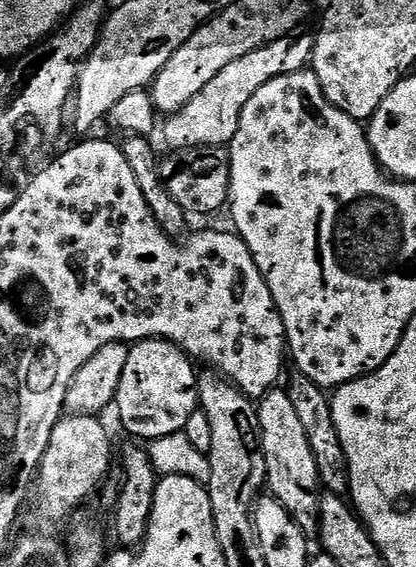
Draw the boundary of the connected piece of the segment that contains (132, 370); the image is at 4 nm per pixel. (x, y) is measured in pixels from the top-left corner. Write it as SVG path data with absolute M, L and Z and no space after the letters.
M147 338L129 349L126 369L122 372L122 380L118 380L114 410L120 413L121 424L136 437L133 439L151 440L183 432L186 420L194 416L200 404L195 368L193 359L164 338Z

